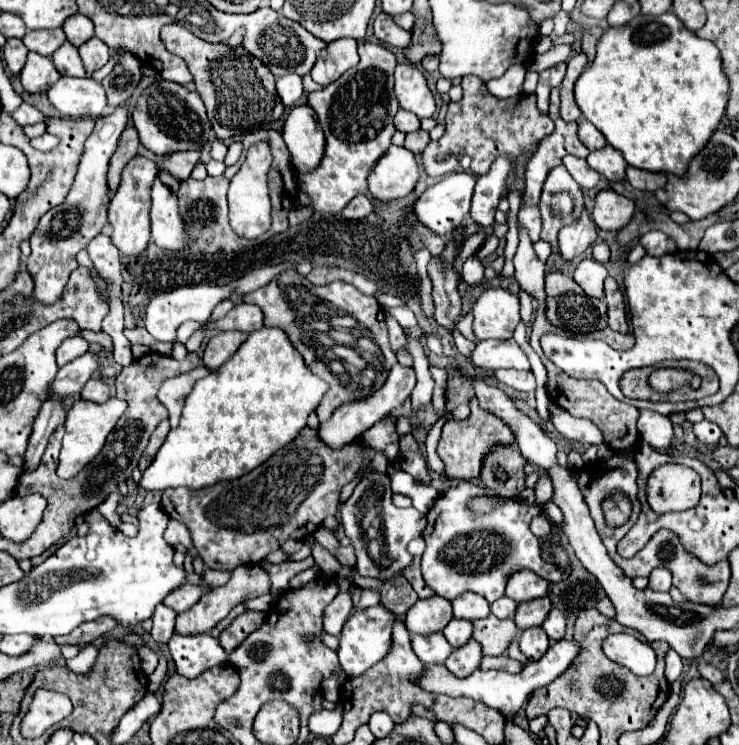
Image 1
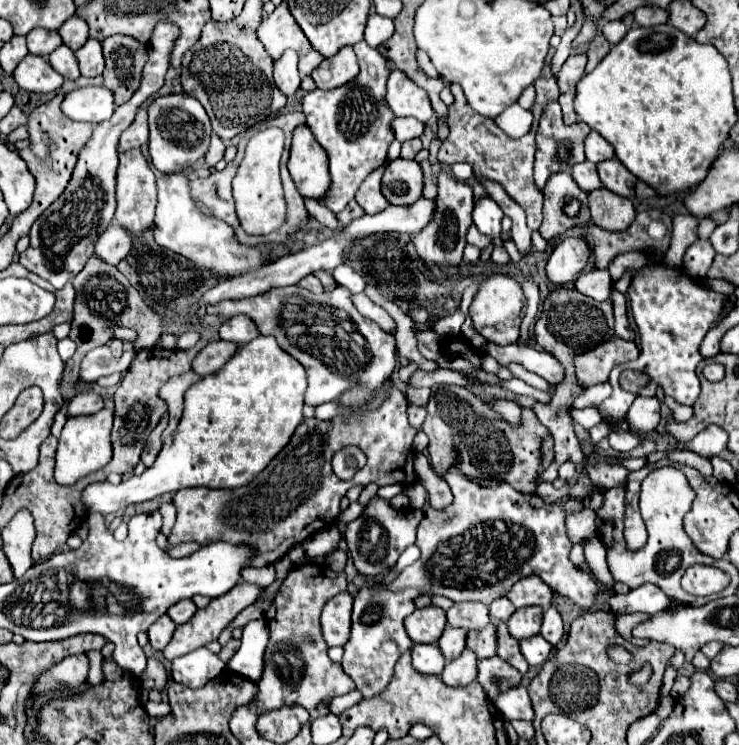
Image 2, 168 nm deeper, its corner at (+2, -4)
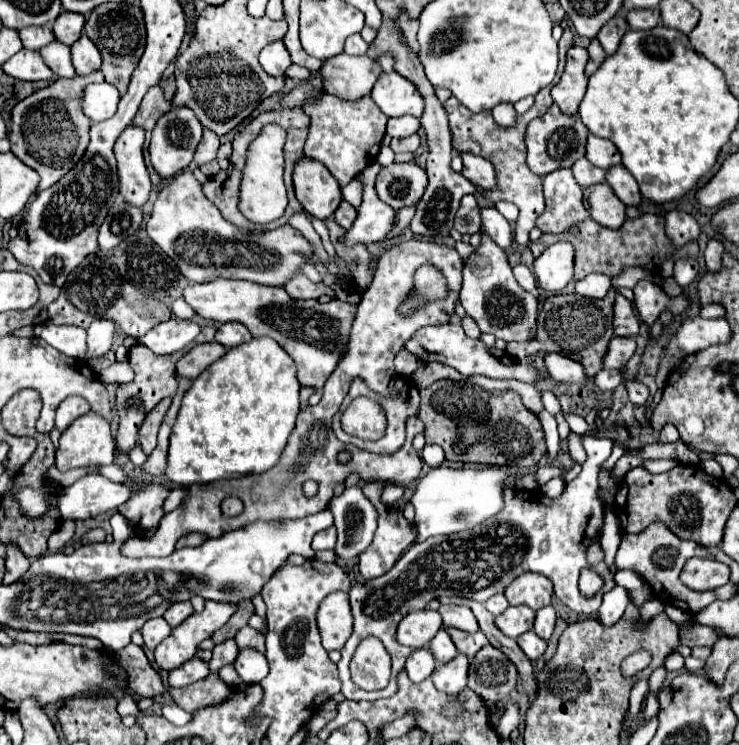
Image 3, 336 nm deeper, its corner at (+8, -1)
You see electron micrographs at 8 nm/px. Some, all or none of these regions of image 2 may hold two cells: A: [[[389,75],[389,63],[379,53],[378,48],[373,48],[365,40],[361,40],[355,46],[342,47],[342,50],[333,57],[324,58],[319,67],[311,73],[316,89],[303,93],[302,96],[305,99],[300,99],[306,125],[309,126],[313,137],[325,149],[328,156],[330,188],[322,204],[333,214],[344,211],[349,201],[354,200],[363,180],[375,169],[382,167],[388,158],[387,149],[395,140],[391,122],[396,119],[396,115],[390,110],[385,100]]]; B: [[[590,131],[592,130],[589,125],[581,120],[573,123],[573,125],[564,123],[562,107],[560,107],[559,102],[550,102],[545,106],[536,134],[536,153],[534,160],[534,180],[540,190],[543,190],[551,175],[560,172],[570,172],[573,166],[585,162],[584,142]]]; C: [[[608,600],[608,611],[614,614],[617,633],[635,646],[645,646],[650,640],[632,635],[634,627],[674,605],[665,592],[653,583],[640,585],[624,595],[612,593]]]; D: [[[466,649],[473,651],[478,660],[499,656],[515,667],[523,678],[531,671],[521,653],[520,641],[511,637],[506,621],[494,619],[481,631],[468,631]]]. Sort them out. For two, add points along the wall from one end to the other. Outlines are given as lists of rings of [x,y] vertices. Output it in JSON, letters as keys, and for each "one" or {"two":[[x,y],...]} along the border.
{"A":{"two":[[354,46],[353,52],[359,67],[356,76],[345,84],[330,90],[316,88]]},"B":"one","C":{"two":[[614,614],[628,614],[641,611],[652,615]]},"D":{"two":[[492,622],[496,634],[497,655]]}}

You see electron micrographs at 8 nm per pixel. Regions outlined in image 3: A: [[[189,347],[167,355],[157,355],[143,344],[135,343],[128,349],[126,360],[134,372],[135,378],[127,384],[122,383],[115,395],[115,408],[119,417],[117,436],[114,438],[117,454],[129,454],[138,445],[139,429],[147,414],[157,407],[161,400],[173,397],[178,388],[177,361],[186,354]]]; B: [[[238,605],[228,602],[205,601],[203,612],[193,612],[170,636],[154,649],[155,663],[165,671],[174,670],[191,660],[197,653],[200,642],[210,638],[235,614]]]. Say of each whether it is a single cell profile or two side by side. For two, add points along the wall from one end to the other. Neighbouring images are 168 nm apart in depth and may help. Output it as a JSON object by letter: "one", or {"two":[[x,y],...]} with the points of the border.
{"A":"one","B":"one"}

